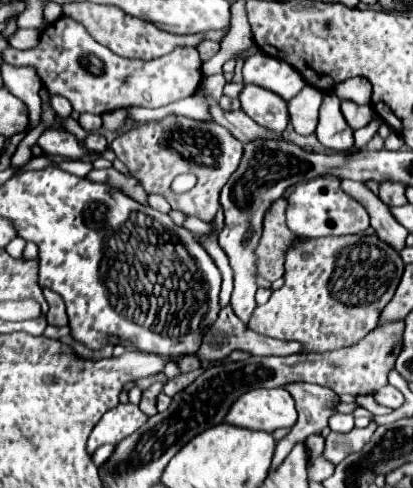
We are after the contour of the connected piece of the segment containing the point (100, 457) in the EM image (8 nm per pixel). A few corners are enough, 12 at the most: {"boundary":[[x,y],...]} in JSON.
{"boundary":[[104,444],[92,454],[97,467],[111,457],[115,445]]}

